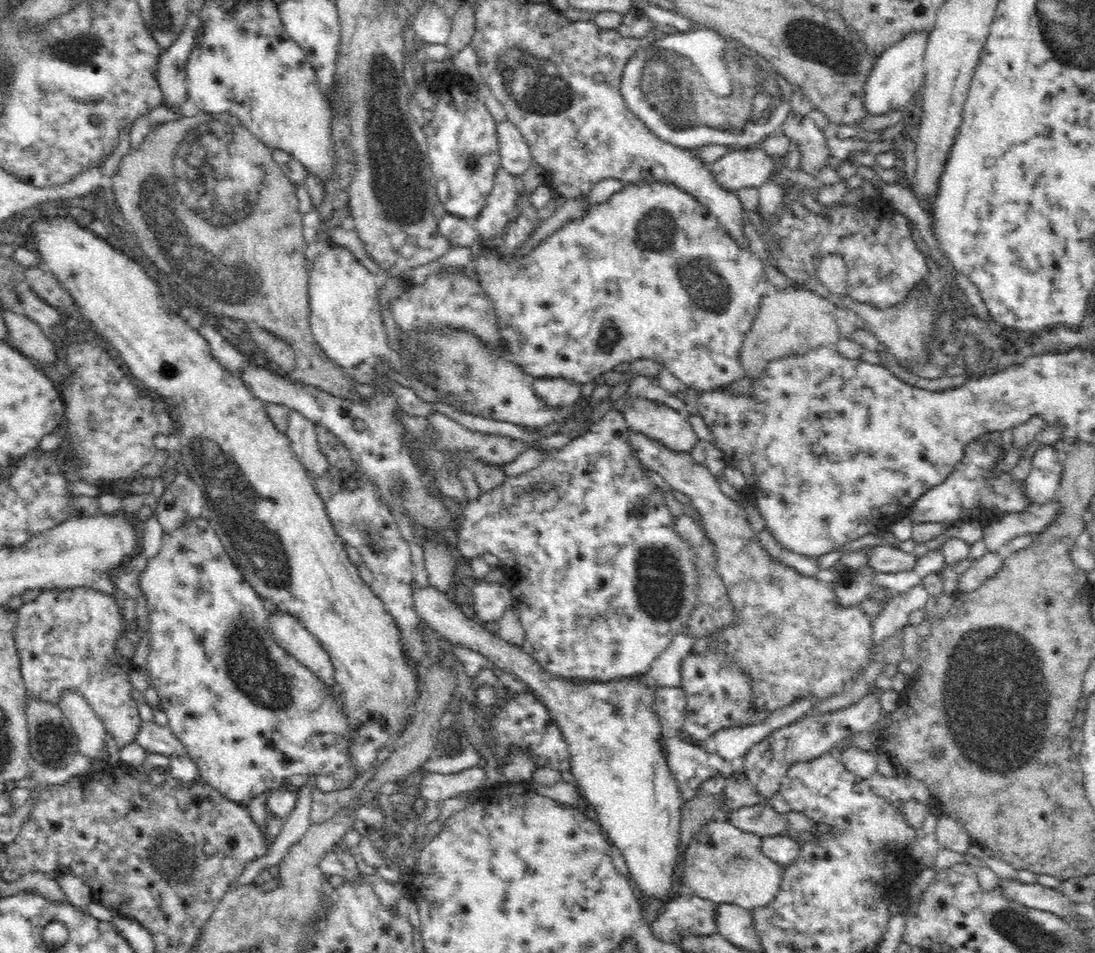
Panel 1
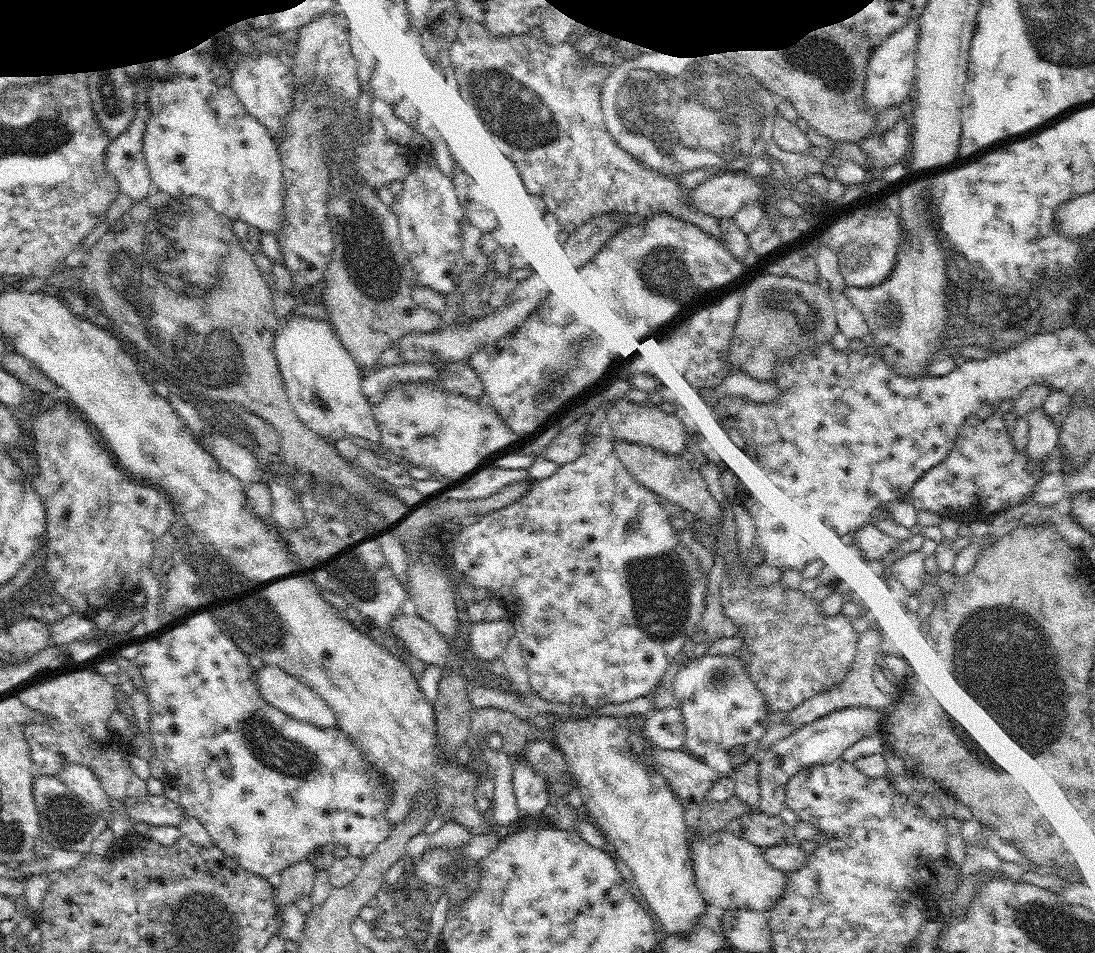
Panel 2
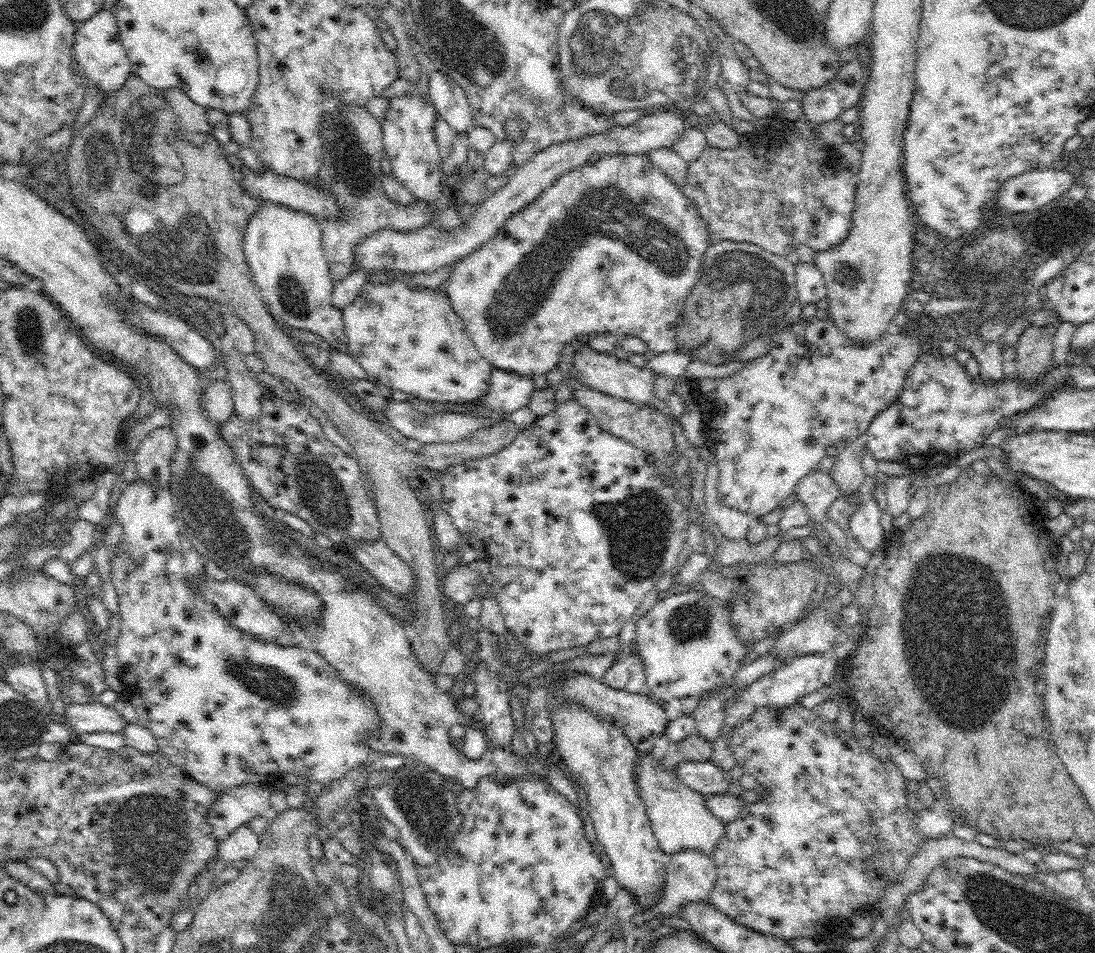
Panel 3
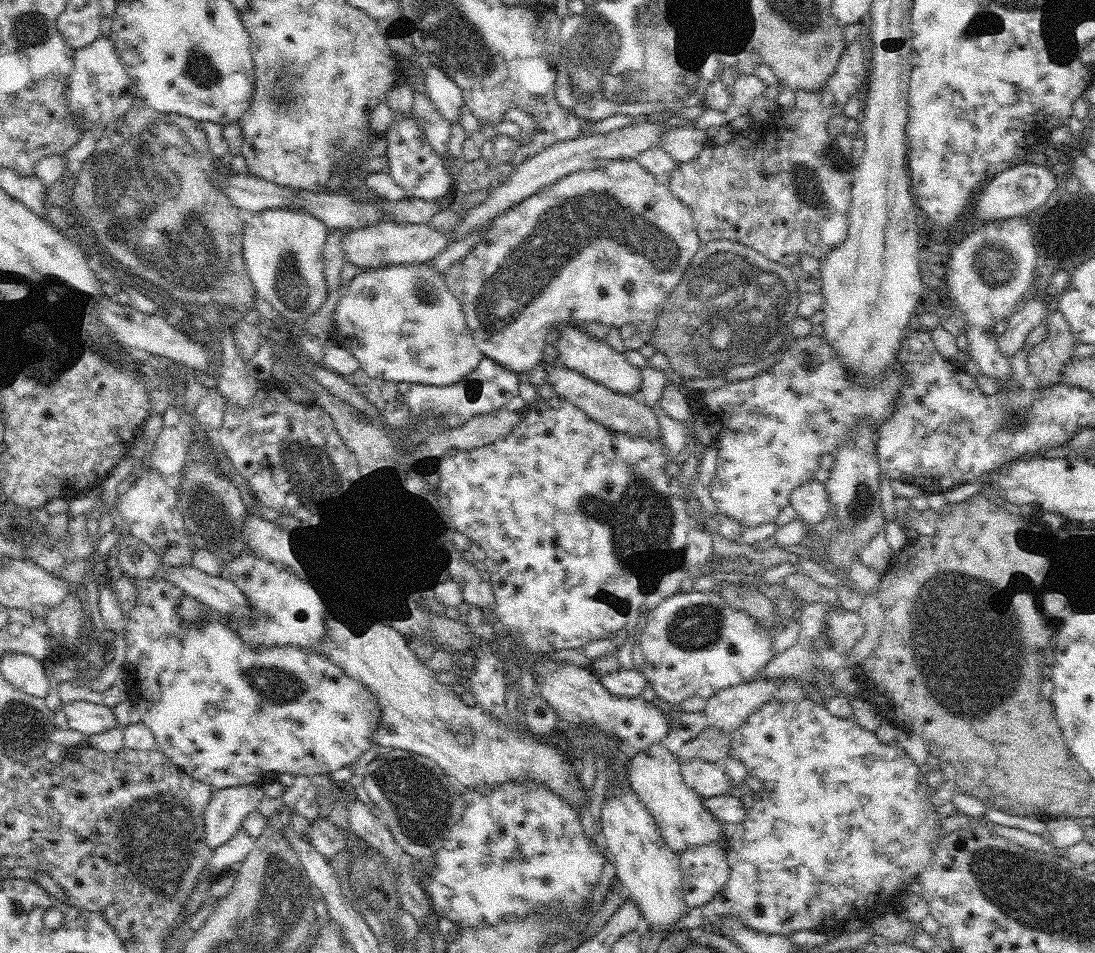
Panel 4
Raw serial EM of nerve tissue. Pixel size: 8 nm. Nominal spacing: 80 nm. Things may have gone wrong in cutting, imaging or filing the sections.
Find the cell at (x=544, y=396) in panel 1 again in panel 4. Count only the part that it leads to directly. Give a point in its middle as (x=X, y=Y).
(x=431, y=409)

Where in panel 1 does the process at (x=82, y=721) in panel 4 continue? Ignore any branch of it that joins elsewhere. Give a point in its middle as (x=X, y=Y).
(x=150, y=737)

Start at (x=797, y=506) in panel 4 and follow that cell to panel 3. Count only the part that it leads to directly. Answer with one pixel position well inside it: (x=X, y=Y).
(x=814, y=490)

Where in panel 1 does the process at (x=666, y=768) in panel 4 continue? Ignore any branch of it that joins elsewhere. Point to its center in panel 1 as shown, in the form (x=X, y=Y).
(x=721, y=865)

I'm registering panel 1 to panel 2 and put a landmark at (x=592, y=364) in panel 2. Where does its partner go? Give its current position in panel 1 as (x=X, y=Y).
(x=590, y=306)

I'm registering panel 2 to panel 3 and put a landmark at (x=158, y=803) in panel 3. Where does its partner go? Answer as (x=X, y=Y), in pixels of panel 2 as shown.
(x=211, y=895)

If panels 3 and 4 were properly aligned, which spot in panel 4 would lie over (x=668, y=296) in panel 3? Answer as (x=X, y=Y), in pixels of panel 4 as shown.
(x=660, y=294)

